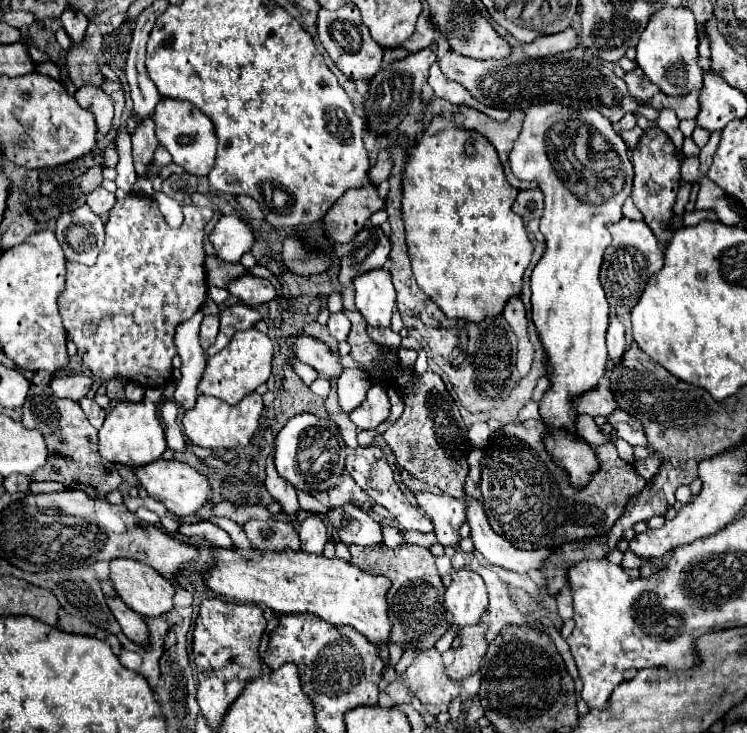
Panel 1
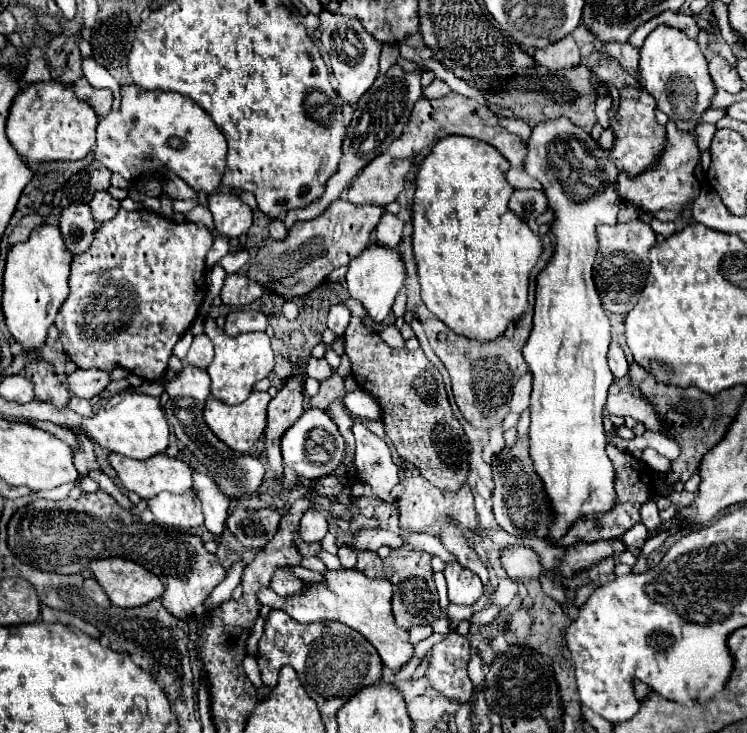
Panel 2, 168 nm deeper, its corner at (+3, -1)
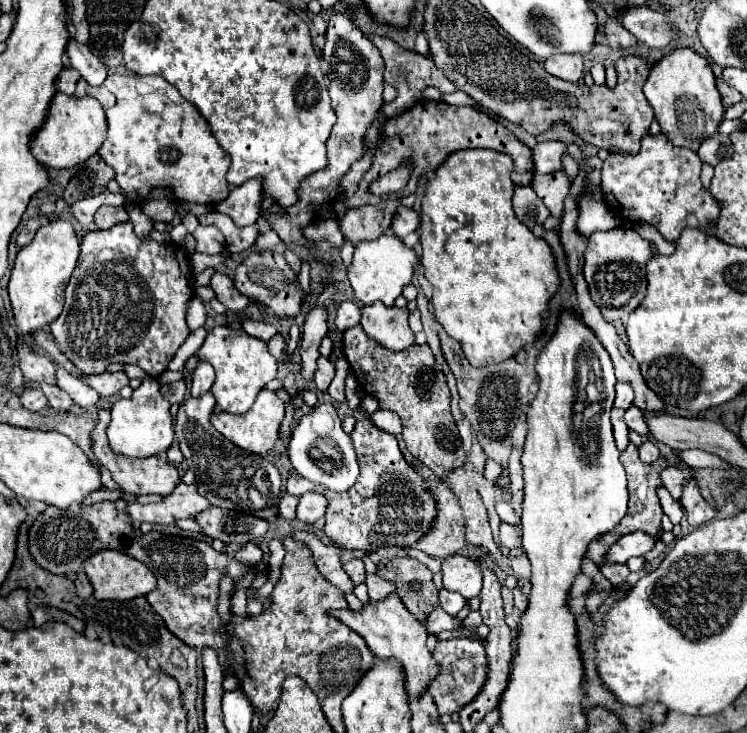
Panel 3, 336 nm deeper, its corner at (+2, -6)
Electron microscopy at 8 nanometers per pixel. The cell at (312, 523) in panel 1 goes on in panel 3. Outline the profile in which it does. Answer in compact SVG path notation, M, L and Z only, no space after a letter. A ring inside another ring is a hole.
M309 491L305 495L299 497L299 505L297 505L297 519L301 523L315 523L319 517L325 515L325 509L327 509L327 501L325 501L325 495L321 493L315 493L315 491Z

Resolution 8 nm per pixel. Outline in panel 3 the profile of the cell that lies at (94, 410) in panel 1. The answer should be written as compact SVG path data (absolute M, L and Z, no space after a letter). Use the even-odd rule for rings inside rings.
M27 383L25 387L33 387L33 389L37 387L37 389L41 389L41 391L45 393L45 397L49 399L49 405L55 407L55 409L67 411L67 409L71 409L71 405L73 405L73 401L69 399L69 395L67 395L65 391L61 391L57 385L47 385L47 383L35 385L35 383Z

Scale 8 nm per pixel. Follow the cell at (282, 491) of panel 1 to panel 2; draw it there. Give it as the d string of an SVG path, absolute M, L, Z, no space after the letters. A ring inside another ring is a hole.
M288 380L282 390L268 404L268 424L264 430L264 454L268 468L274 470L276 478L282 480L284 466L280 456L280 438L282 434L302 416L302 392L300 380Z

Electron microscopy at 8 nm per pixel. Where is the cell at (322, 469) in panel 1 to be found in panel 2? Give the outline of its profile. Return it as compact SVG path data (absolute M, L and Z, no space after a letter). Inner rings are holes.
M318 408L306 410L282 436L282 460L290 466L300 478L316 480L316 476L328 476L334 472L344 456L344 440L336 428L336 424L328 418L326 412Z

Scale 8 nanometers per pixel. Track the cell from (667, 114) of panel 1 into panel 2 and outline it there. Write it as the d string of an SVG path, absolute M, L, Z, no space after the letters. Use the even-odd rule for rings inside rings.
M672 120L666 124L666 150L658 162L658 172L642 172L636 178L628 178L624 172L618 174L618 194L622 200L636 204L638 208L650 212L656 220L668 222L676 220L688 202L698 196L698 182L694 178L694 168L700 160L696 140L690 132L680 132Z

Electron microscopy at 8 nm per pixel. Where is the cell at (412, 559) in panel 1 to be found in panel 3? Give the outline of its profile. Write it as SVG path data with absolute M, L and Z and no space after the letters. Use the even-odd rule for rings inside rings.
M395 557L389 565L377 565L379 577L397 583L397 595L405 607L423 621L439 603L439 591L433 585L431 571L411 557Z

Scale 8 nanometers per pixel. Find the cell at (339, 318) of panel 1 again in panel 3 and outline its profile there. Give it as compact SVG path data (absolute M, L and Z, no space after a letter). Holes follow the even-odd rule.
M343 301L337 309L337 319L335 319L335 327L339 331L345 331L353 325L357 325L361 321L361 307L353 301Z

